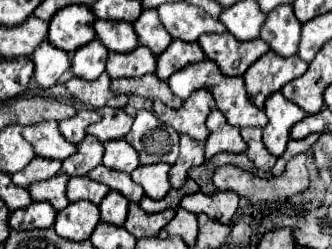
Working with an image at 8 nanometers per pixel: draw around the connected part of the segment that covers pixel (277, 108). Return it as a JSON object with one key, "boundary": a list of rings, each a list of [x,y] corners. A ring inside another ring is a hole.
{"boundary":[[[280,92],[272,94],[266,100],[264,112],[270,122],[264,126],[262,142],[270,154],[280,156],[286,150],[286,142],[290,140],[290,128],[302,118],[306,118],[306,112],[300,106],[286,100]]]}

